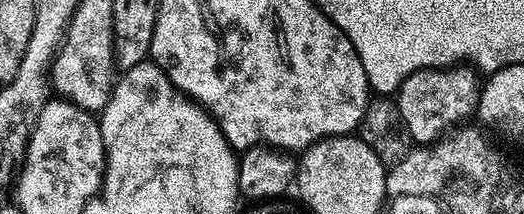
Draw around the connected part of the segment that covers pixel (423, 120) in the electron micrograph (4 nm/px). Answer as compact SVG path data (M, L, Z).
M468 65L431 67L410 73L410 77L402 81L400 90L394 96L407 138L413 144L427 145L436 142L449 129L463 124L467 120L464 118L479 108L481 86L481 76Z

